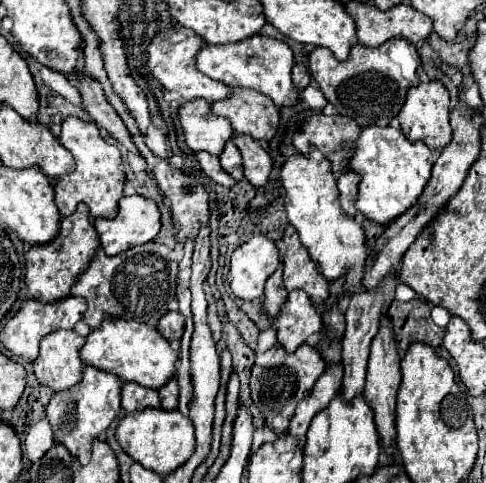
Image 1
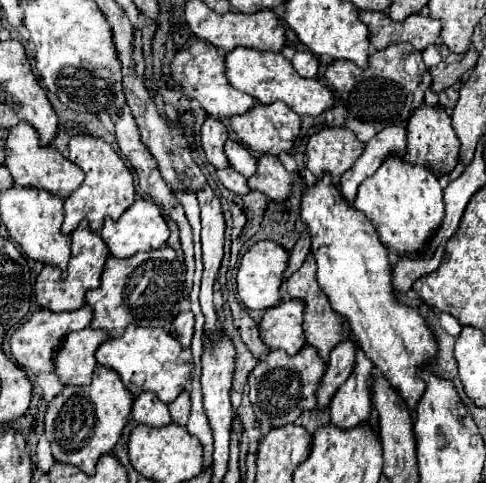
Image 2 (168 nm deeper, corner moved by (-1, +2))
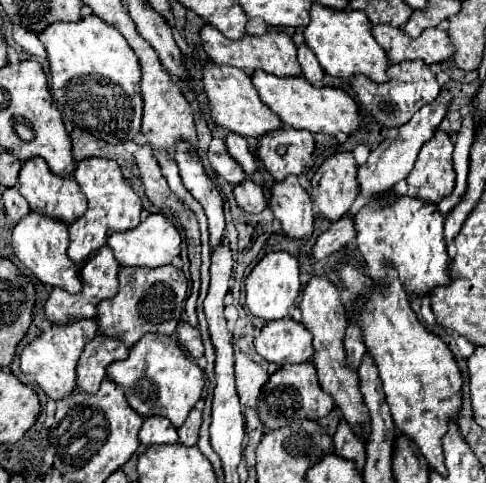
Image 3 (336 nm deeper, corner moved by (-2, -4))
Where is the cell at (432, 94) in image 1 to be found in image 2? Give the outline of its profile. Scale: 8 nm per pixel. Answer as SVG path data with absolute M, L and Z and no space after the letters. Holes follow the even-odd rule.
M425 102L411 114L413 116L409 116L407 120L407 152L409 152L407 158L411 162L429 164L437 172L449 174L455 168L459 156L459 140L451 128L449 114L445 112L443 106L429 106Z

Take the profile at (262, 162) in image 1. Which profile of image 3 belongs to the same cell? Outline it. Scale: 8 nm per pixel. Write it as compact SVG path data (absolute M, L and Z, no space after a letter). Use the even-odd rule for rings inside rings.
M296 176L276 182L272 188L270 210L282 224L282 232L294 240L308 240L314 230L314 202L298 184Z

